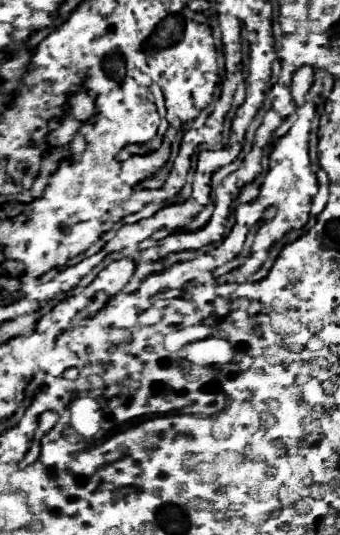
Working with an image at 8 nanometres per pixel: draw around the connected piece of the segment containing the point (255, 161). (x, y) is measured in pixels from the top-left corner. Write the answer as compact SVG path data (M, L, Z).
M254 146L250 153L243 160L244 166L241 166L237 171L230 173L218 188L223 186L232 186L233 184L240 184L245 179L254 180L259 173L263 171L261 165L261 158L263 156L263 149Z

